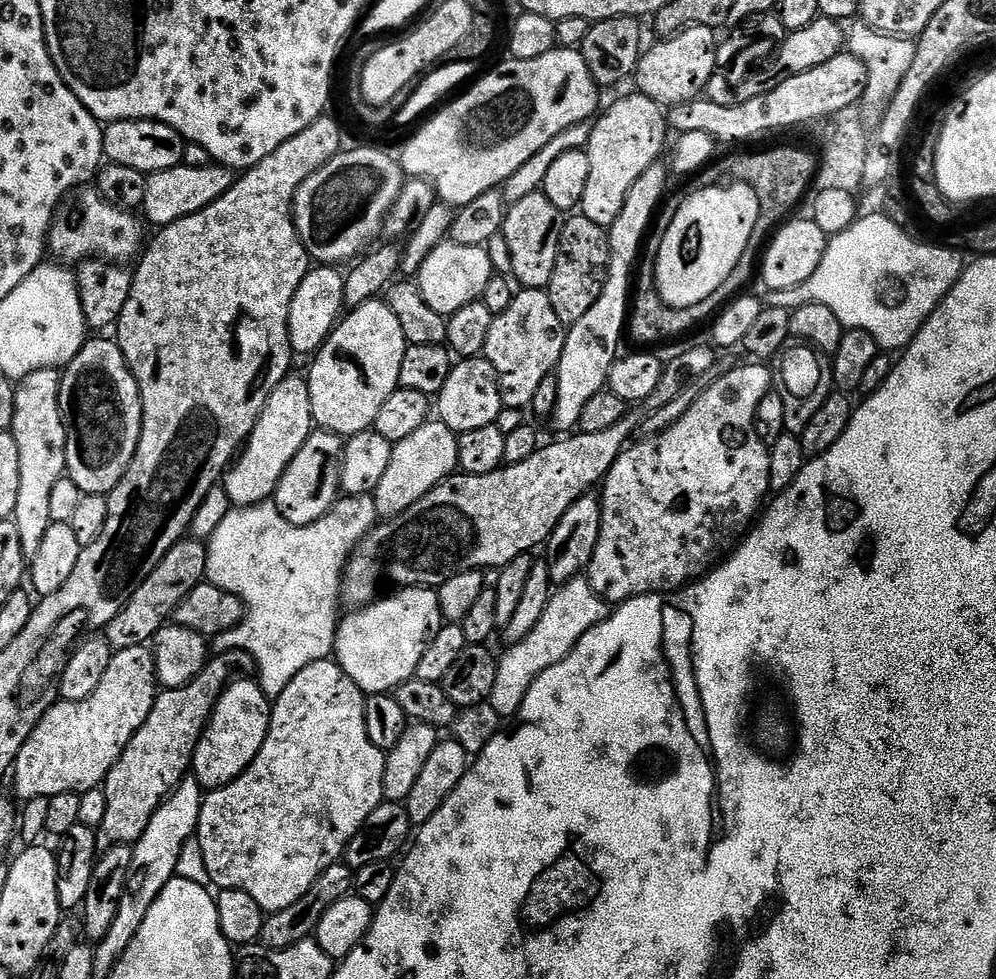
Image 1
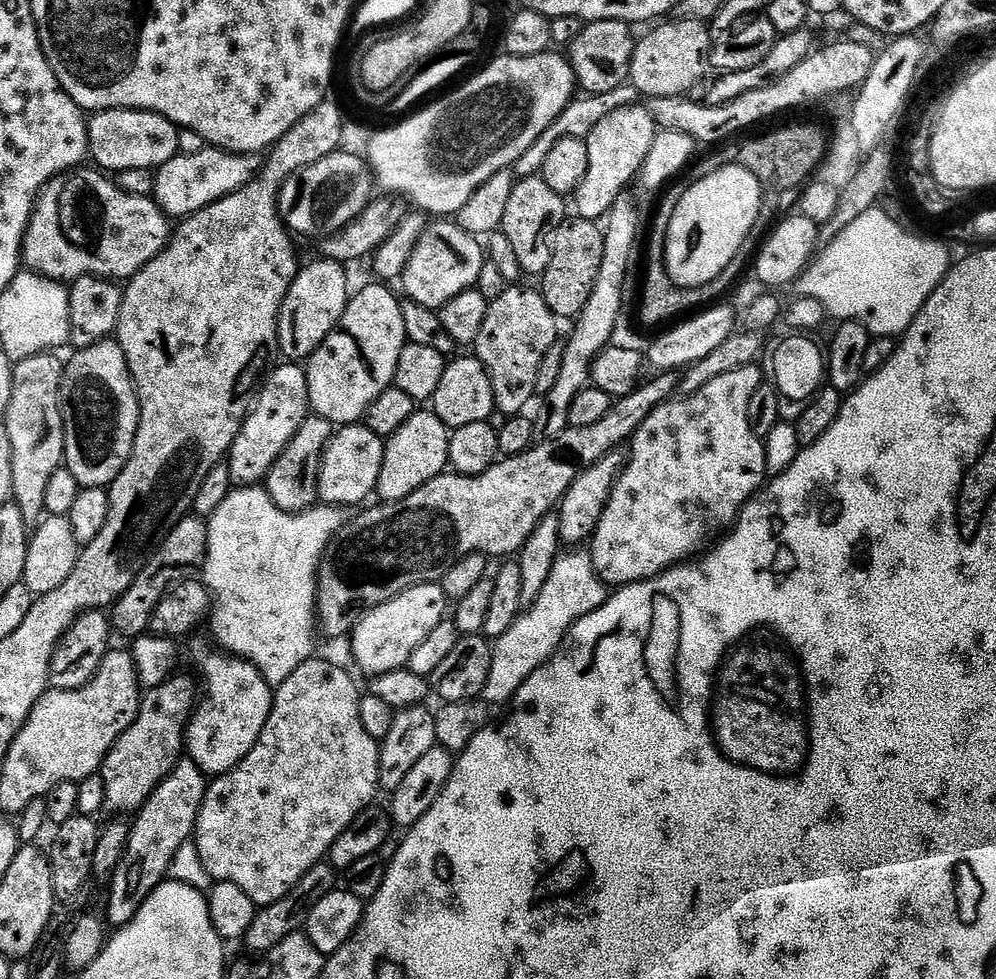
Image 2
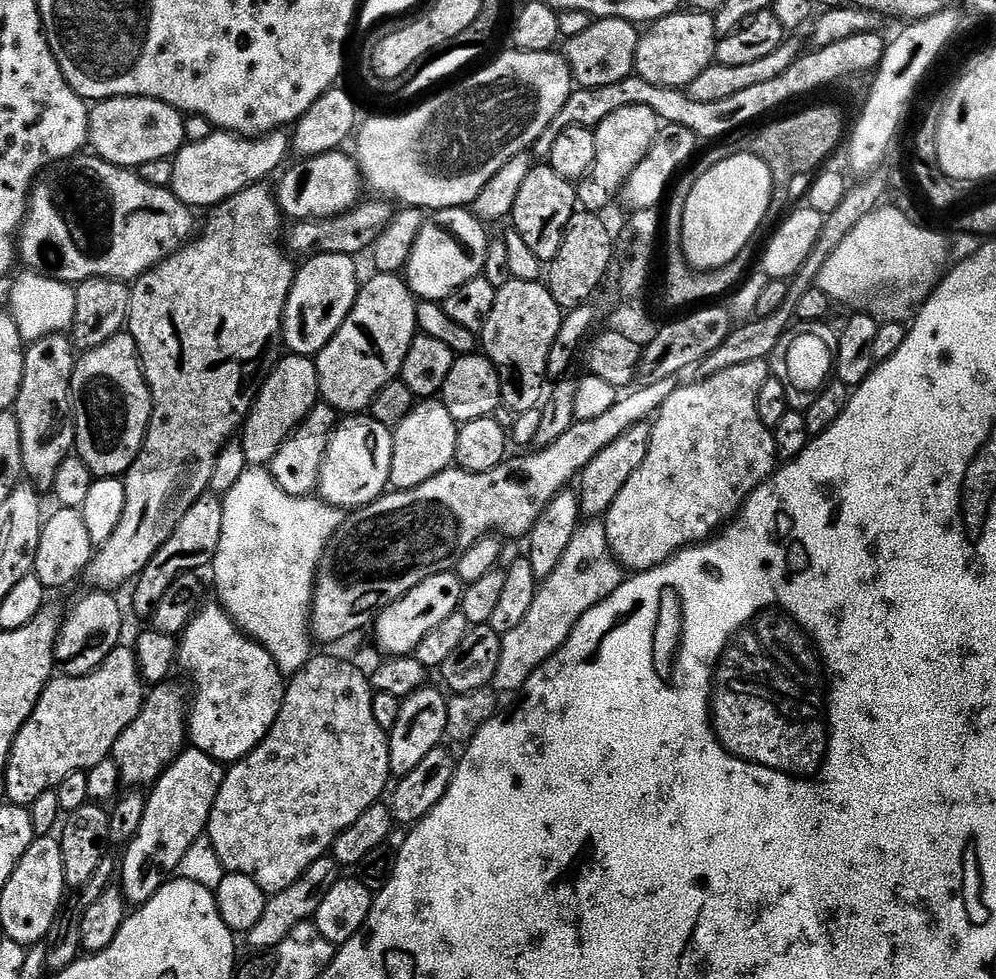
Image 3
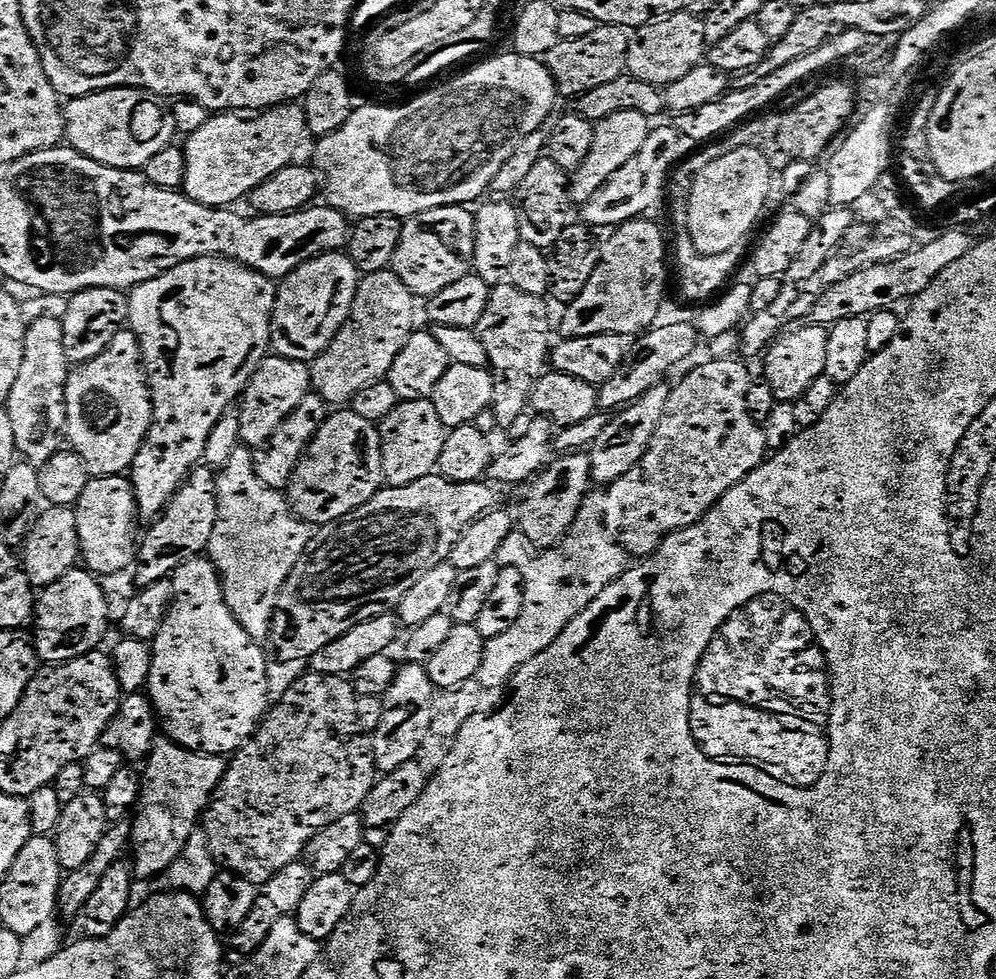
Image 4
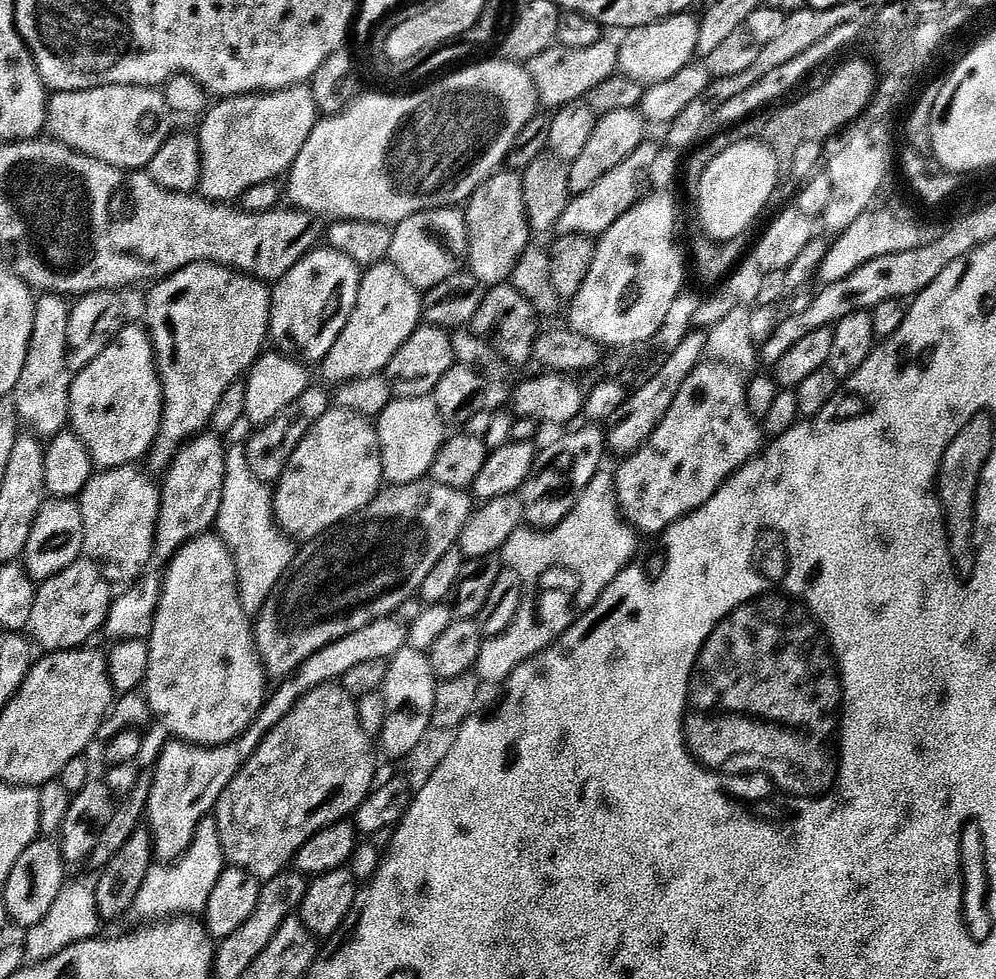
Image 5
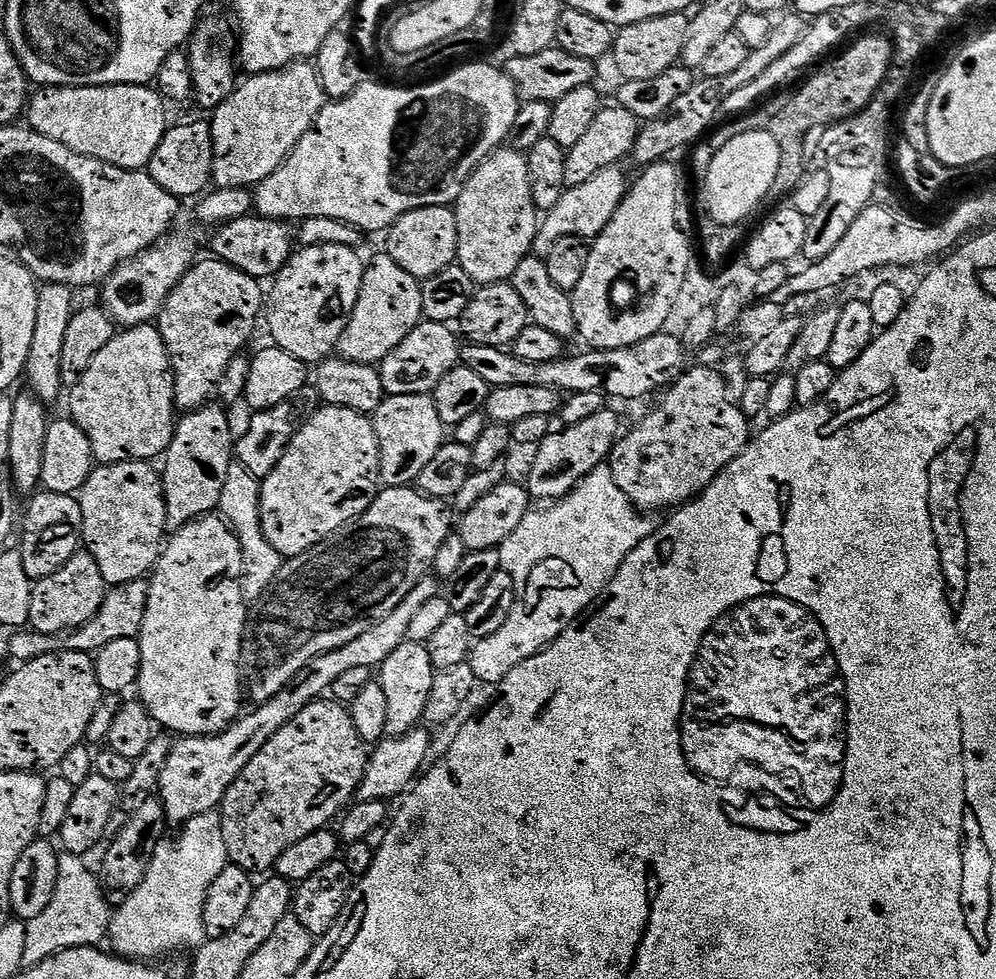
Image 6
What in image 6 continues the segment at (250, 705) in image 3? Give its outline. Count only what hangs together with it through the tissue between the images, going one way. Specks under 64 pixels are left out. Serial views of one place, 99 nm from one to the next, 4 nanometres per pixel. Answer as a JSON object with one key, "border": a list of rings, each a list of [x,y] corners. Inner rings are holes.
{"border":[[[219,514],[199,516],[167,537],[155,571],[148,580],[146,614],[139,634],[142,666],[138,699],[146,705],[153,721],[169,733],[186,736],[212,736],[229,728],[241,715],[242,669],[240,651],[249,605],[244,598],[244,559],[238,538],[227,520]]]}

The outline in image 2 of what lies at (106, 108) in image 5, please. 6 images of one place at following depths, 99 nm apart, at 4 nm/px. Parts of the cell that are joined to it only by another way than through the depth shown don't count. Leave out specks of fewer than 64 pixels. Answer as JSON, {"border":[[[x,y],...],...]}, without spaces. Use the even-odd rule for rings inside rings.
{"border":[[[107,108],[105,112],[97,112],[88,120],[88,147],[91,159],[96,159],[101,164],[97,164],[101,169],[112,174],[124,171],[136,174],[141,171],[140,168],[159,170],[181,151],[180,136],[182,136],[181,129],[171,124],[166,117],[156,112],[142,112],[139,108]]]}

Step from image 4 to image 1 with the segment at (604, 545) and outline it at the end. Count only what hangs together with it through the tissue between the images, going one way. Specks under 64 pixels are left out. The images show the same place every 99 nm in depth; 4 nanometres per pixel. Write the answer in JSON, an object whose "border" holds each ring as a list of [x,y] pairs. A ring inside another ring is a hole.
{"border":[[[575,578],[559,585],[548,600],[546,610],[538,618],[538,624],[522,638],[522,642],[509,644],[498,660],[498,678],[494,678],[494,690],[488,695],[487,703],[502,718],[515,717],[519,713],[522,702],[530,690],[530,686],[542,674],[542,670],[550,670],[558,662],[562,662],[574,645],[596,625],[610,615],[610,605],[602,599],[590,586],[586,578]]]}

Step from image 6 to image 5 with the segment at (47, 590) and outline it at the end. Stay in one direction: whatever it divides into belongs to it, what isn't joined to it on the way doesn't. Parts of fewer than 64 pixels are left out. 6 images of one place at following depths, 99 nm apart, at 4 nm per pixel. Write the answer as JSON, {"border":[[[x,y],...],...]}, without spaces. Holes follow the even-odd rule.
{"border":[[[87,558],[75,560],[62,570],[62,574],[54,574],[54,578],[43,581],[37,587],[27,631],[32,632],[34,644],[36,639],[35,647],[44,648],[40,650],[45,653],[83,648],[96,635],[101,635],[106,618],[112,611],[113,599],[113,585],[104,579],[100,565]]]}

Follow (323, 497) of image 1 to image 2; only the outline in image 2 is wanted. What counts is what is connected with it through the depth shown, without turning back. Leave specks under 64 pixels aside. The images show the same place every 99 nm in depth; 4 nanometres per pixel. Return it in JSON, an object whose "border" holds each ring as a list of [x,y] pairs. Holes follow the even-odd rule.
{"border":[[[309,414],[302,422],[298,434],[286,446],[286,450],[274,462],[266,477],[266,491],[283,512],[306,512],[317,507],[320,500],[320,467],[324,452],[332,441],[334,426],[326,418]]]}

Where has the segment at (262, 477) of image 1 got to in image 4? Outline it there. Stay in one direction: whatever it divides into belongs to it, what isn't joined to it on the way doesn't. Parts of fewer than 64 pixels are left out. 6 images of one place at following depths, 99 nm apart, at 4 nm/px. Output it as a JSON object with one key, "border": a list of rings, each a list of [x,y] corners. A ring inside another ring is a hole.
{"border":[[[269,354],[250,378],[244,395],[238,401],[240,413],[240,442],[253,450],[259,450],[264,443],[298,410],[302,398],[313,391],[312,369],[305,361],[291,360],[285,356]]]}

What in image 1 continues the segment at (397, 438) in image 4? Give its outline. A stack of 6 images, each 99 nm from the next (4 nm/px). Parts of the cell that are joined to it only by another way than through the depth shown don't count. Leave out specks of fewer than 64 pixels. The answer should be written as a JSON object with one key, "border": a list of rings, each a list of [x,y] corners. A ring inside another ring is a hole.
{"border":[[[429,422],[423,424],[408,438],[394,445],[390,454],[390,466],[386,466],[386,474],[382,474],[382,482],[378,482],[376,491],[376,514],[380,518],[400,516],[414,502],[426,498],[434,486],[453,475],[458,468],[458,436],[445,424]]]}

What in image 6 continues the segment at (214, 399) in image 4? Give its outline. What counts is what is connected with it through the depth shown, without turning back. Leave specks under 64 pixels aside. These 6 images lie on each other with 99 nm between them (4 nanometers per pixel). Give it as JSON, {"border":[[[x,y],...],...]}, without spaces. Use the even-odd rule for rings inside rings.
{"border":[[[207,259],[193,263],[188,273],[176,283],[158,317],[158,327],[172,363],[176,406],[180,410],[201,407],[207,401],[204,399],[213,395],[223,371],[232,359],[245,351],[243,348],[247,346],[248,339],[256,328],[256,319],[259,316],[261,319],[262,309],[266,304],[266,292],[265,289],[260,289],[261,281],[257,277],[247,276],[225,260]]]}

